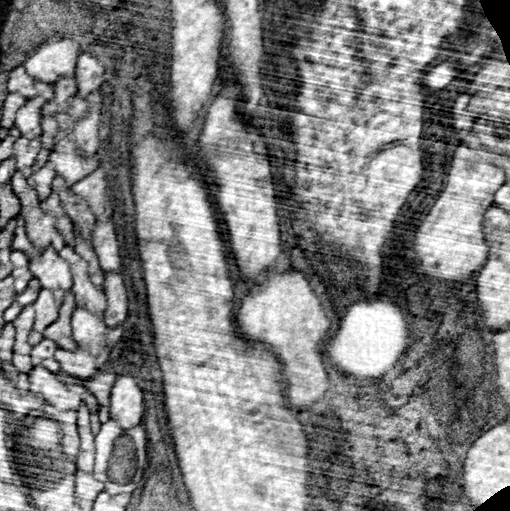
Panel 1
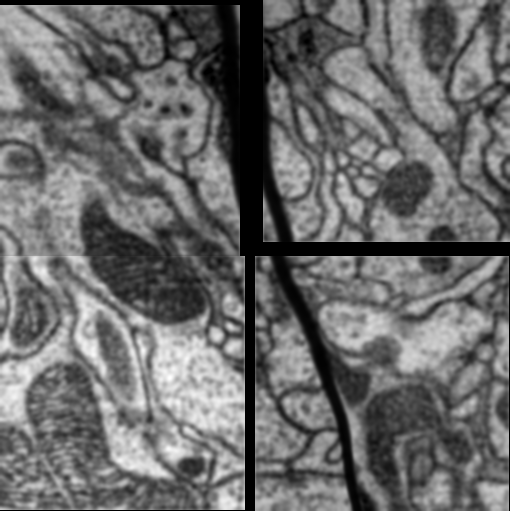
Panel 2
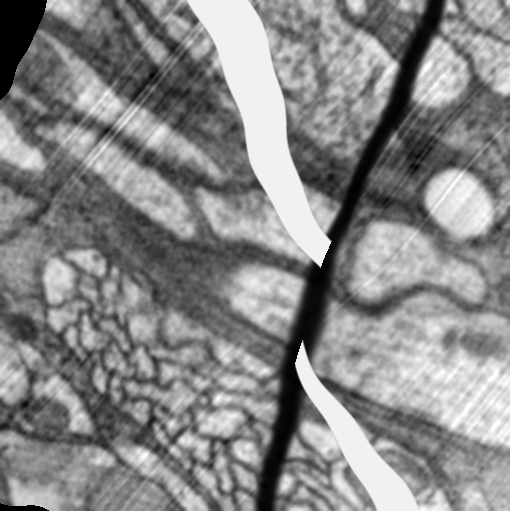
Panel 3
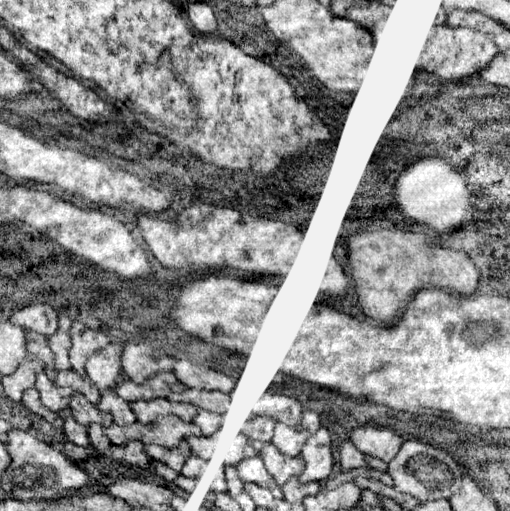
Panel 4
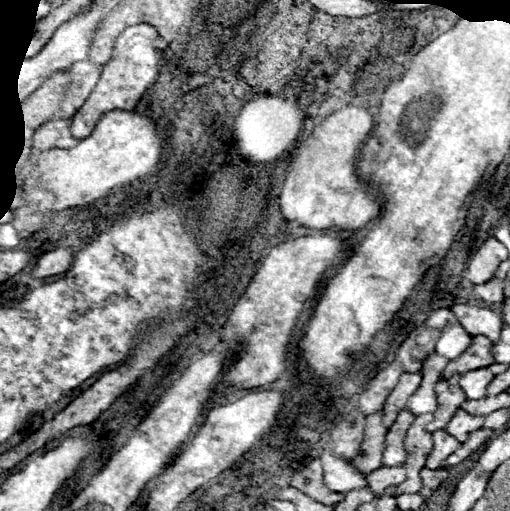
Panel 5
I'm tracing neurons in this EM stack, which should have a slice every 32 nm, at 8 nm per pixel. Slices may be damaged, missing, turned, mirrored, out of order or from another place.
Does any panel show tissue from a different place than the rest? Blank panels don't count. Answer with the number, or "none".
2

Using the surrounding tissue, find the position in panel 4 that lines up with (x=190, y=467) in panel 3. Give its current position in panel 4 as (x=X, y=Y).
(x=213, y=498)

